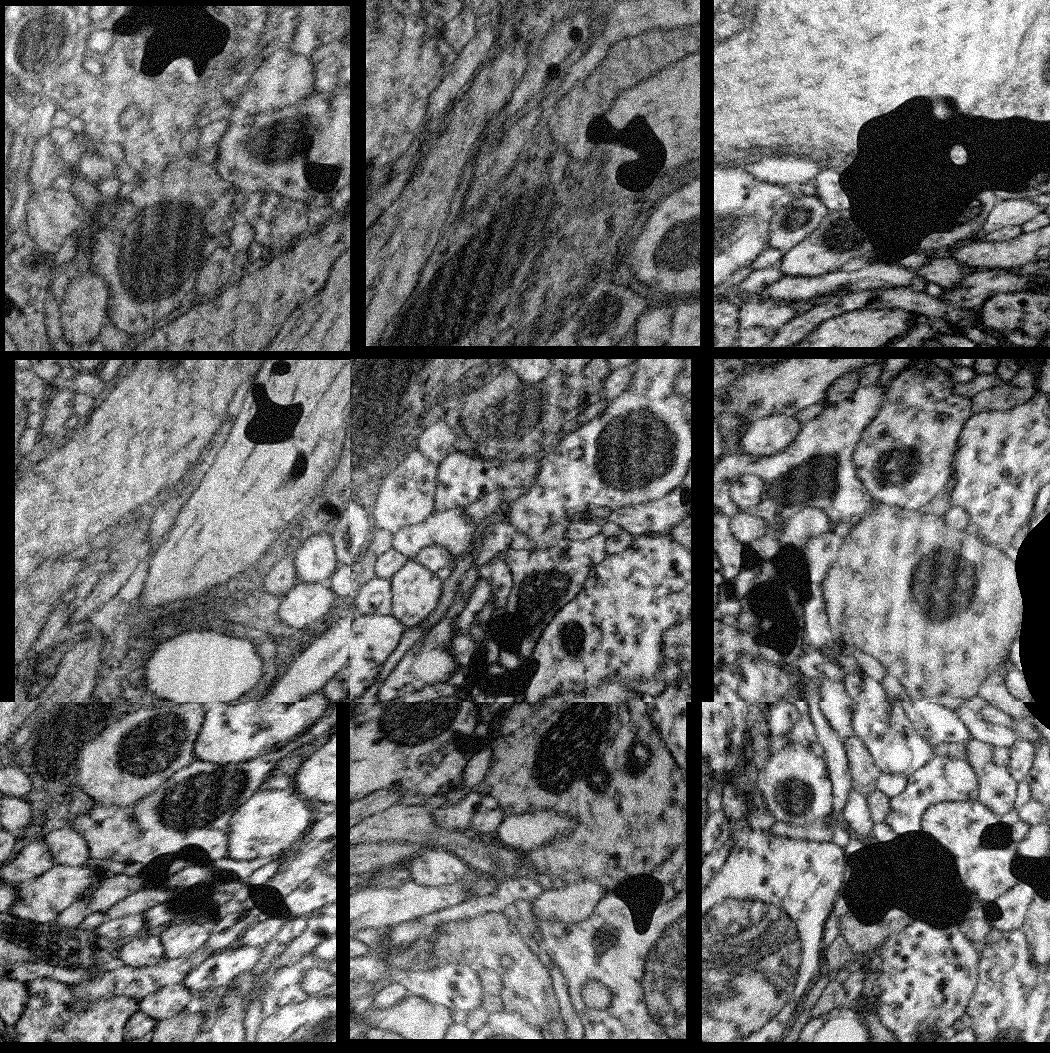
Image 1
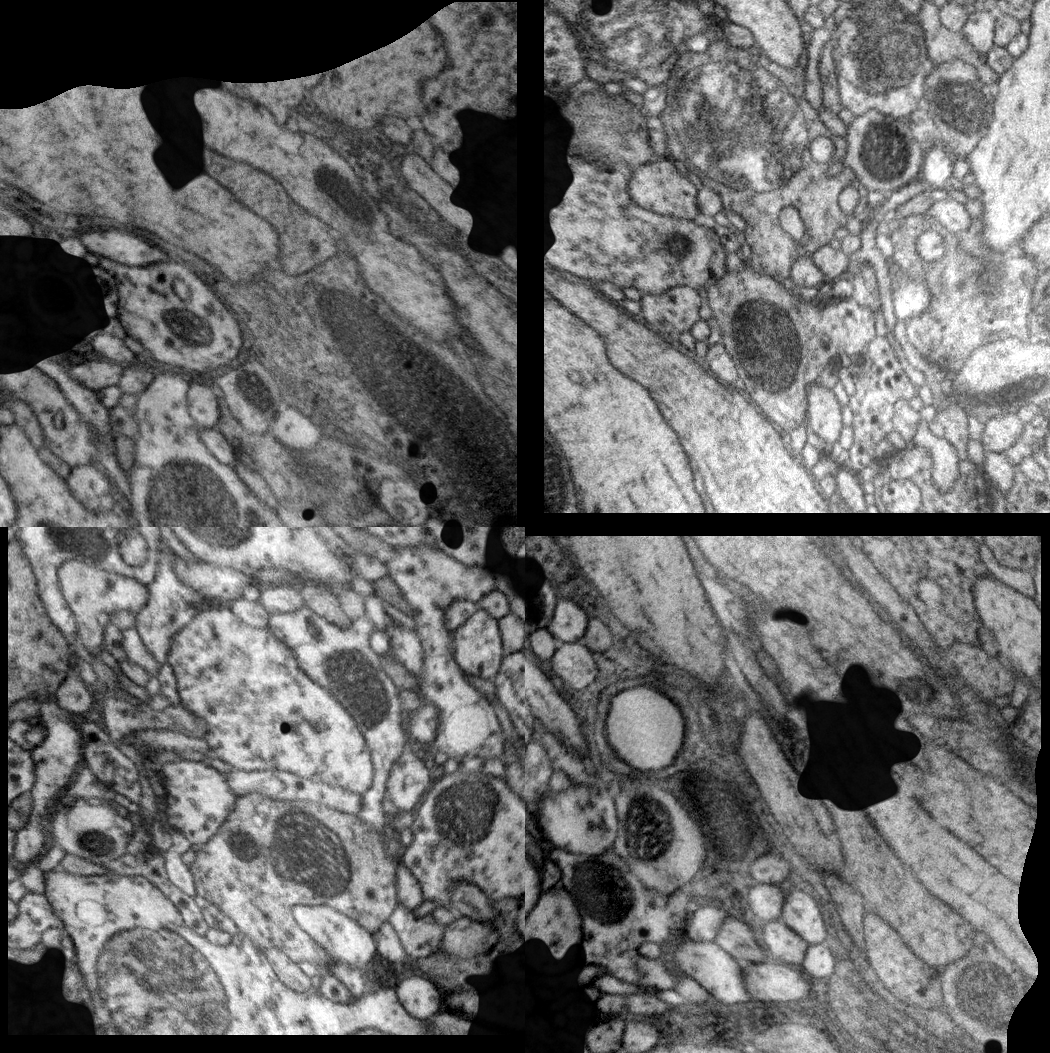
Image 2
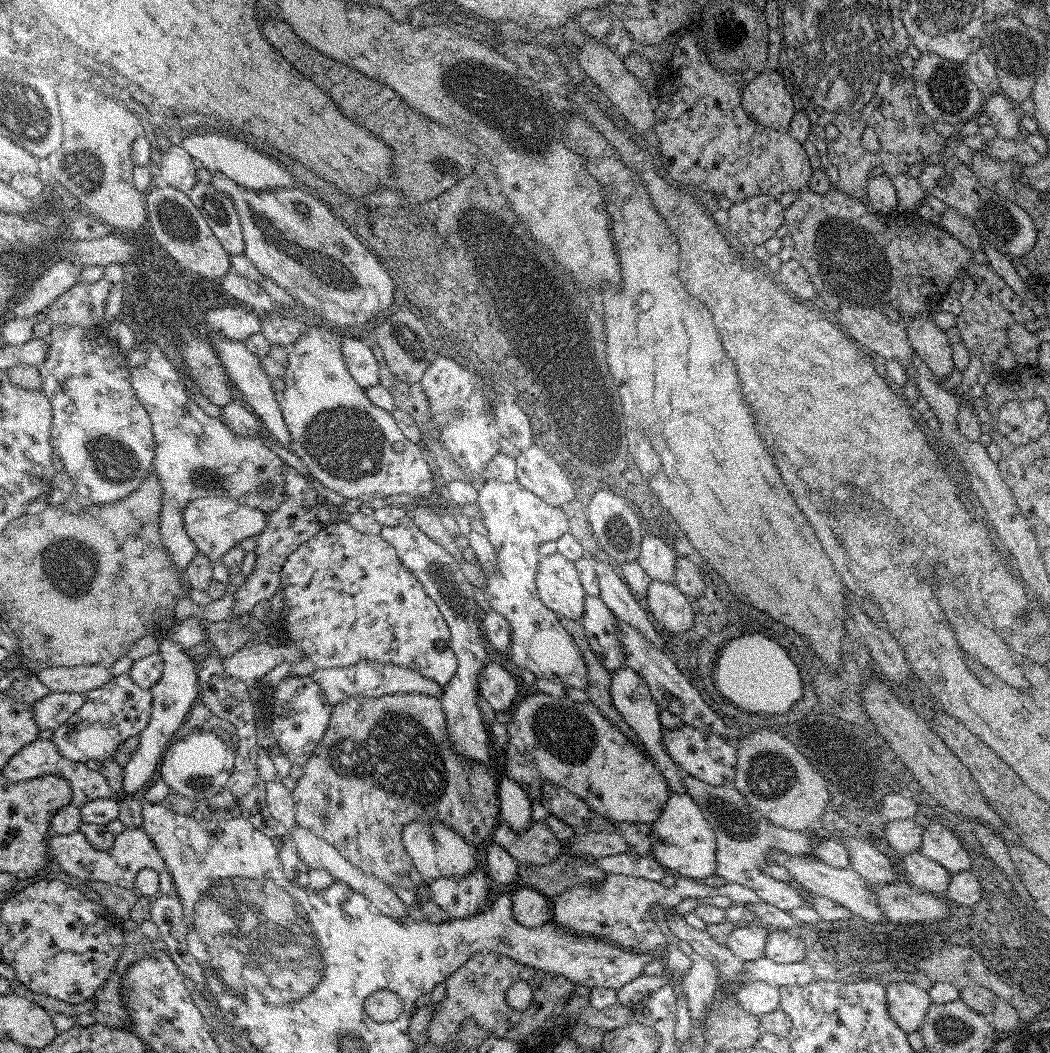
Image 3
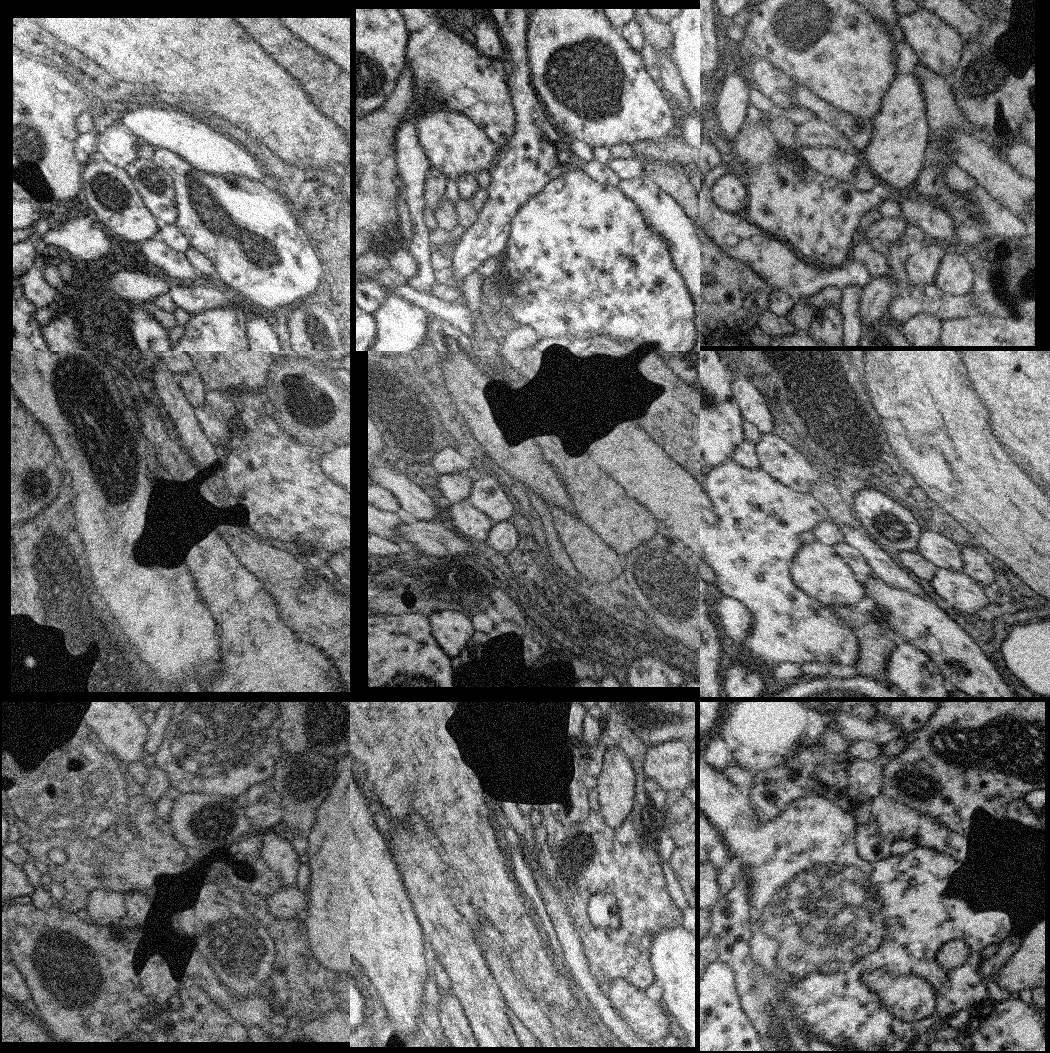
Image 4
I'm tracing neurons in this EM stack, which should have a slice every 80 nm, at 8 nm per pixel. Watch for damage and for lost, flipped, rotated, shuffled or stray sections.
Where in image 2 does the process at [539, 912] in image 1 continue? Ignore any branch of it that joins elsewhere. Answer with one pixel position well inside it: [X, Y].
[286, 970]

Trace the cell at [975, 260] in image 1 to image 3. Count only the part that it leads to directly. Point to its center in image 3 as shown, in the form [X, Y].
[0, 195]

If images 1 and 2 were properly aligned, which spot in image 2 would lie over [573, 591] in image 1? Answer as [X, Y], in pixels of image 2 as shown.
[314, 676]

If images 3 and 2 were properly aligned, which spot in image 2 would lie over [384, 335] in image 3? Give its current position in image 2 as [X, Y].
[231, 386]

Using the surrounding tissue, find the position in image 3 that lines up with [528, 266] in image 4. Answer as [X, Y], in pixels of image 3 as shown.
[294, 608]

